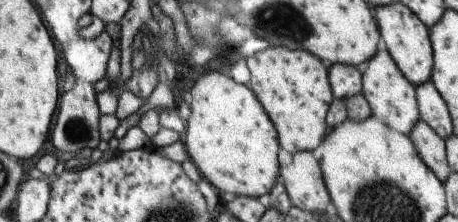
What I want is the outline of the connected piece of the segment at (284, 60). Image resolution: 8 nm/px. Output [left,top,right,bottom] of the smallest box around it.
[247,47,334,153]

